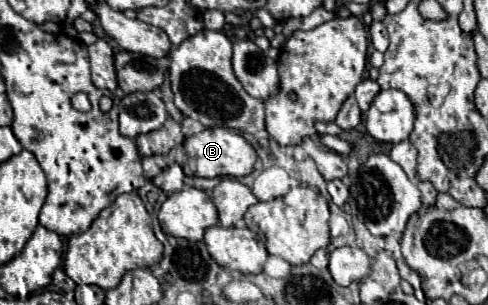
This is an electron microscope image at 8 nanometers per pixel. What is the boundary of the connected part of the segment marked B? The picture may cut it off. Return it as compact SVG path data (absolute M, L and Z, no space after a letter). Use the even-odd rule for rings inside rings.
M212 127L204 129L184 141L186 161L182 165L184 173L188 177L244 177L250 175L256 163L256 151L254 147L236 131L230 131L226 127Z

